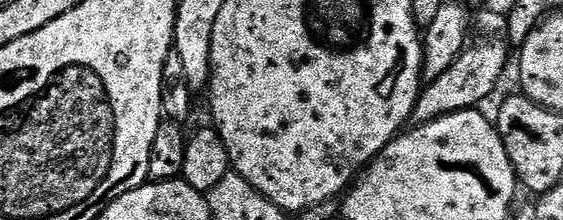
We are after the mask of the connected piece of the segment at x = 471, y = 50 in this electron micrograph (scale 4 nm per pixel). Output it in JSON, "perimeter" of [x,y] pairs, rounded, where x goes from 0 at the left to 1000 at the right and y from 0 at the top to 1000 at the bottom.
{"perimeter":[[[874,168],[869,186],[853,186],[847,205],[833,200],[817,241],[796,323],[787,327],[778,359],[758,373],[746,409],[746,445],[732,509],[732,550],[739,568],[755,568],[792,518],[815,500],[844,495],[858,482],[858,459],[881,405],[895,309],[902,295],[906,209],[901,182]]]}

